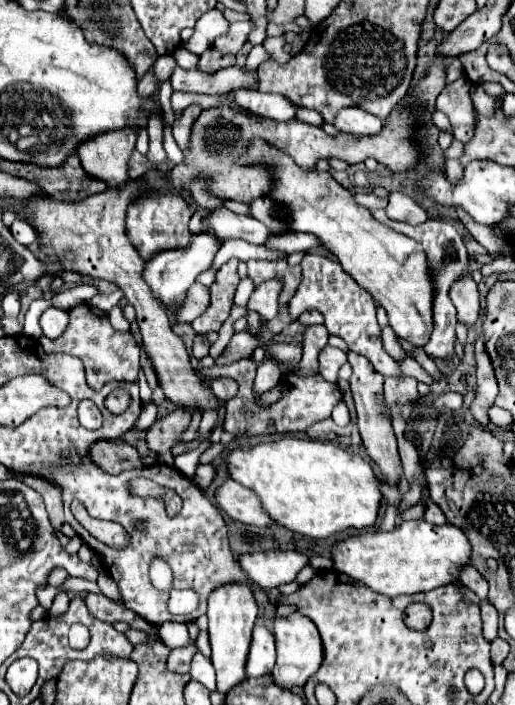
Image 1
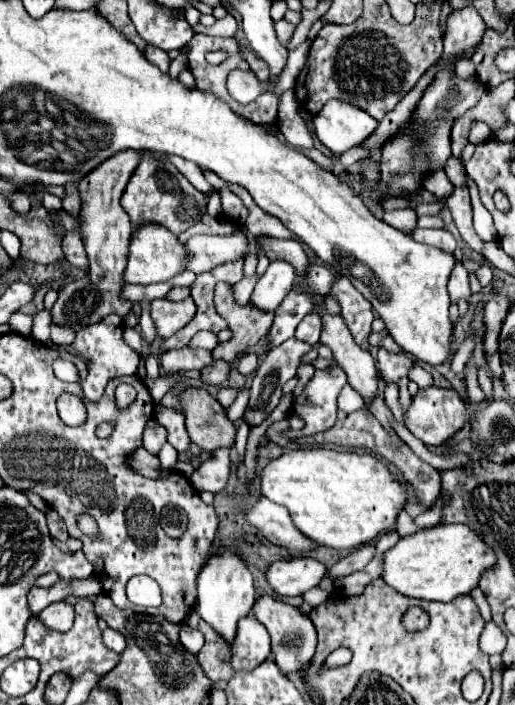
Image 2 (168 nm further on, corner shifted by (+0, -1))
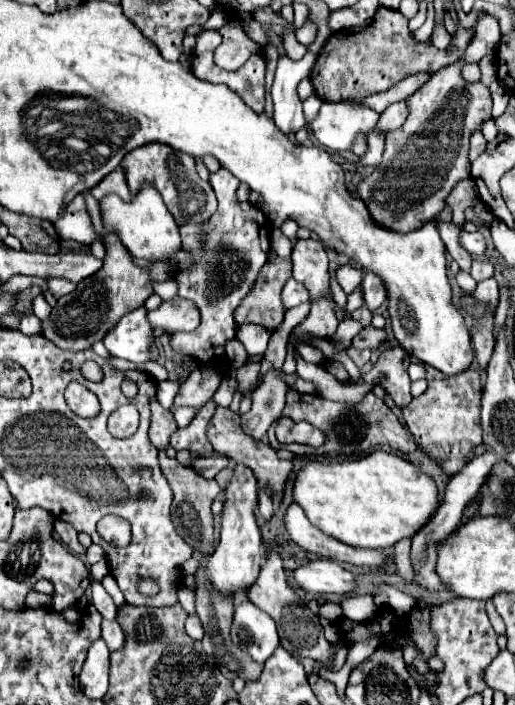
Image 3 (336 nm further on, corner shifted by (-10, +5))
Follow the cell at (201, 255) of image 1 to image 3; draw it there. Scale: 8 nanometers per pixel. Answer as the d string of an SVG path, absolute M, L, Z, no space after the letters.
M143 184L141 190L129 202L121 200L117 194L107 194L101 198L99 204L105 232L117 234L131 256L145 260L169 260L173 254L179 252L179 226L173 222L171 212L161 200L161 194L151 184Z

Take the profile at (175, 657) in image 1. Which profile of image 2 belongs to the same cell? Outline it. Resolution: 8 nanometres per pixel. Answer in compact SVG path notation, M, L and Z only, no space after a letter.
M181 626L179 638L181 638L181 644L185 646L185 650L191 654L199 654L199 650L203 648L203 634L197 628Z

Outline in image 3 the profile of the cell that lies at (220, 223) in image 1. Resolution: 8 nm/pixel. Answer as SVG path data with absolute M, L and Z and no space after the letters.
M297 240L293 248L293 278L311 292L311 300L331 296L327 252L319 240Z

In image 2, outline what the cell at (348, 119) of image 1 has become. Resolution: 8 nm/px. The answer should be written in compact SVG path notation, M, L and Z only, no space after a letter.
M329 100L329 104L325 104L323 110L313 118L313 124L319 140L331 152L341 154L369 138L379 122L373 120L365 110L353 108L353 104Z

